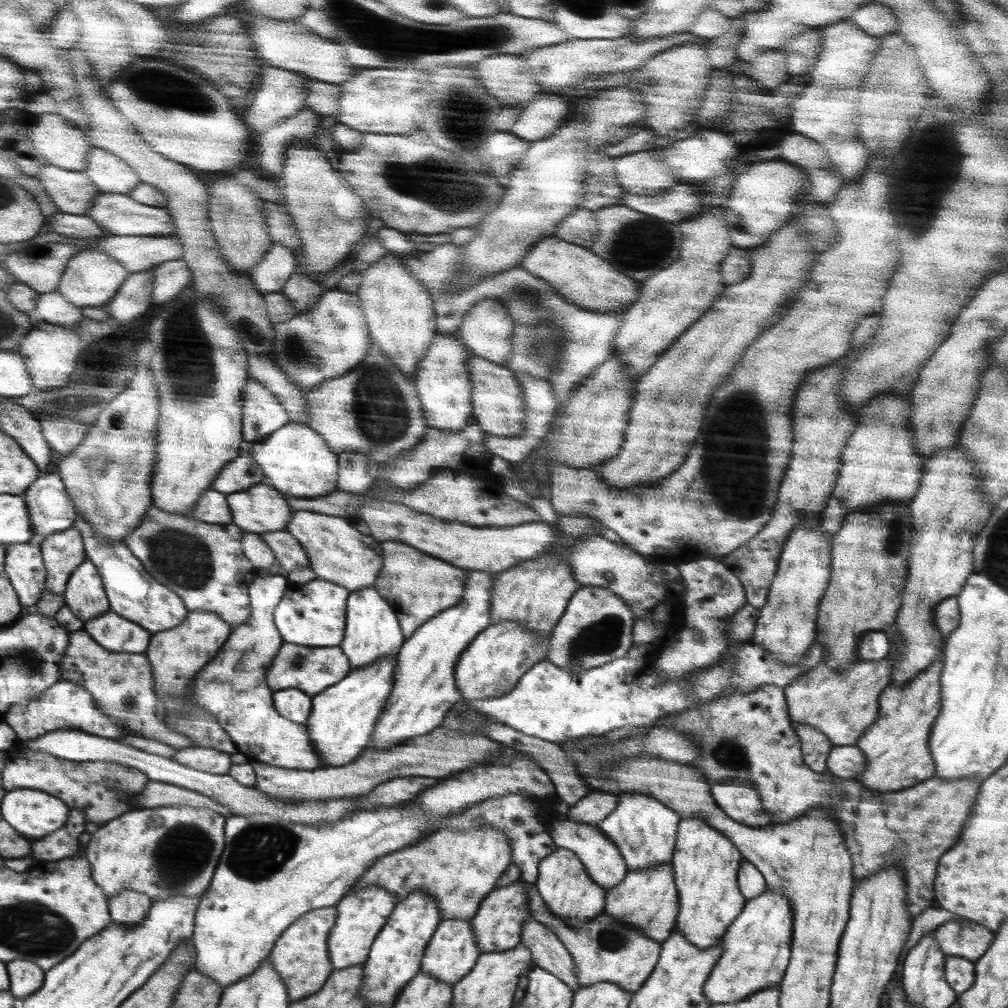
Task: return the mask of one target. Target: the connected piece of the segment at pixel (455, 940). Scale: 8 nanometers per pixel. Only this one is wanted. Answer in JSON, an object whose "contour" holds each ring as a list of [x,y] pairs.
{"contour":[[[460,918],[446,919],[437,928],[437,932],[434,932],[429,946],[426,948],[425,956],[421,960],[421,970],[436,979],[456,985],[460,979],[465,978],[473,970],[480,956],[471,921]]]}

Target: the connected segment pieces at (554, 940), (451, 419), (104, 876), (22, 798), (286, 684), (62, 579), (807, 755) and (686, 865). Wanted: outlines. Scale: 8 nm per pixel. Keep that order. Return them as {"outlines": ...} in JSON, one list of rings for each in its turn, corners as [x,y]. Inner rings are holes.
{"outlines":[[[[531,917],[522,928],[521,942],[533,953],[535,966],[549,970],[554,976],[561,977],[576,994],[581,990],[578,983],[577,964],[569,949],[562,944],[557,934],[544,924]]],[[[438,332],[433,344],[426,351],[425,358],[418,363],[415,383],[418,396],[425,408],[426,424],[442,432],[456,434],[472,422],[472,402],[470,402],[470,372],[468,369],[470,348],[462,342],[458,334]]],[[[188,804],[128,812],[101,826],[90,837],[87,853],[94,866],[94,880],[98,886],[102,886],[103,894],[109,901],[129,891],[150,896],[155,902],[179,897],[200,899],[213,886],[214,877],[225,854],[227,822],[228,817],[212,808],[196,808]]],[[[19,788],[7,792],[3,797],[3,816],[10,824],[14,825],[27,839],[33,841],[46,839],[46,836],[58,832],[70,820],[71,806],[61,797],[53,793],[34,788]]],[[[284,643],[270,666],[267,684],[274,692],[300,689],[301,692],[314,697],[334,687],[337,683],[341,683],[351,670],[349,658],[339,646],[304,647],[298,644]]],[[[80,529],[58,532],[42,544],[49,576],[46,590],[66,594],[70,579],[89,560],[85,537]]],[[[792,723],[801,739],[803,760],[814,772],[826,772],[827,759],[835,744],[822,731],[808,725]]],[[[681,819],[672,860],[679,899],[678,916],[673,930],[680,931],[700,949],[708,949],[721,942],[725,932],[745,908],[746,900],[742,897],[737,882],[742,858],[742,852],[737,845],[704,819]]]]}

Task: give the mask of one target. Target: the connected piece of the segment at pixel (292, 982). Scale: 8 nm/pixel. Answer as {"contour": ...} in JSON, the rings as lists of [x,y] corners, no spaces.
{"contour":[[[324,907],[306,912],[306,915],[302,915],[289,928],[286,928],[281,938],[276,941],[276,946],[270,951],[268,956],[270,963],[276,968],[286,985],[290,1004],[320,991],[325,986],[326,979],[334,971],[328,942],[336,922],[336,907]]]}

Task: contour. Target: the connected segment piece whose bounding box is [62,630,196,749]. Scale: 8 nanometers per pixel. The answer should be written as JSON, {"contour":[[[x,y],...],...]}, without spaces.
{"contour":[[[86,630],[72,634],[69,654],[62,664],[62,681],[73,681],[90,690],[98,701],[98,707],[141,737],[158,739],[179,749],[196,745],[192,737],[168,728],[162,720],[154,667],[146,653],[114,652],[99,644]]]}

